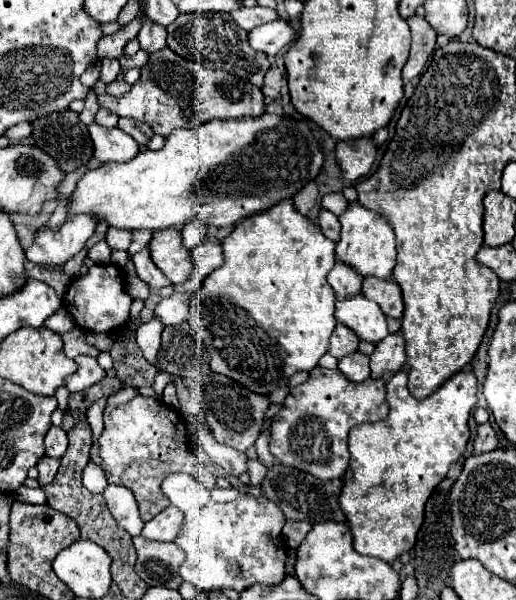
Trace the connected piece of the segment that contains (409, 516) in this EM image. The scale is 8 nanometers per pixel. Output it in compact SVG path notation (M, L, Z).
M396 372L386 384L386 398L390 414L378 424L362 424L348 436L350 450L350 474L354 480L346 480L340 496L340 506L346 512L350 530L354 534L354 550L364 556L376 556L392 564L402 552L408 552L416 544L416 534L424 522L424 506L434 488L446 478L450 466L464 454L470 438L468 418L476 406L476 376L472 372L458 372L444 382L434 394L414 400L408 392L408 372Z

